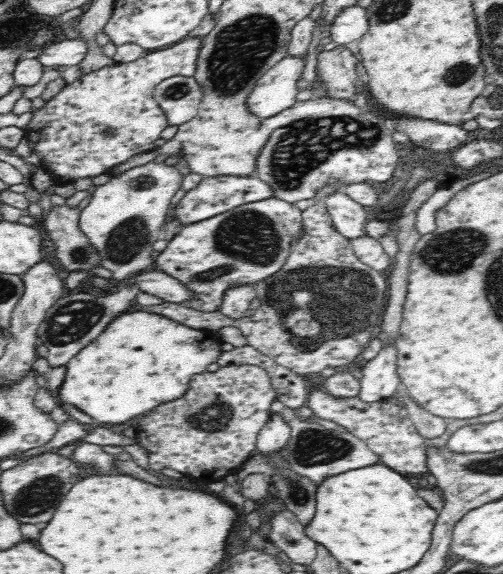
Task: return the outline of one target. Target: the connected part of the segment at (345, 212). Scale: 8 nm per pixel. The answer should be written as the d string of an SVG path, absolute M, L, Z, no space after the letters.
M342 190L329 194L322 202L335 228L348 242L366 235L364 233L366 212L358 202L353 201Z

